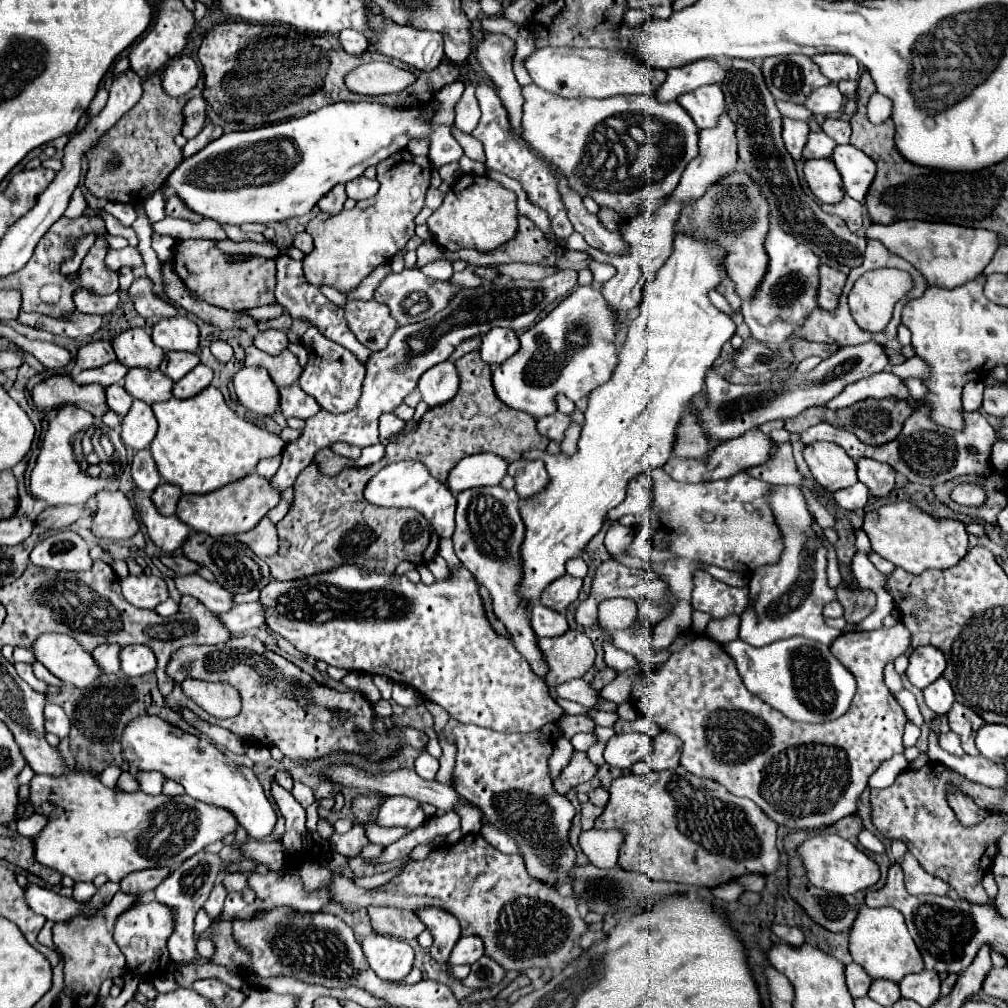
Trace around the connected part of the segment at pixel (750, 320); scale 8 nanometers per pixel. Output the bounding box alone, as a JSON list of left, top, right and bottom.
[741,227,819,345]

